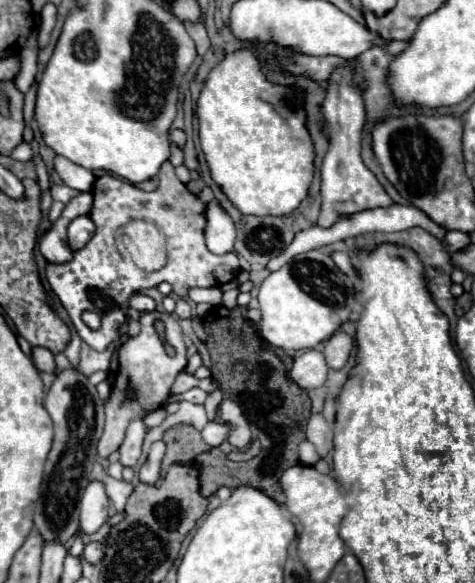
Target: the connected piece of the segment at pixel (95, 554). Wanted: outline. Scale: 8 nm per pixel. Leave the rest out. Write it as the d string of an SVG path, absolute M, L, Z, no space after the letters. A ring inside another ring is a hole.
M92 542L84 548L84 560L90 564L98 564L102 560L102 556L104 556L104 548L98 542Z

